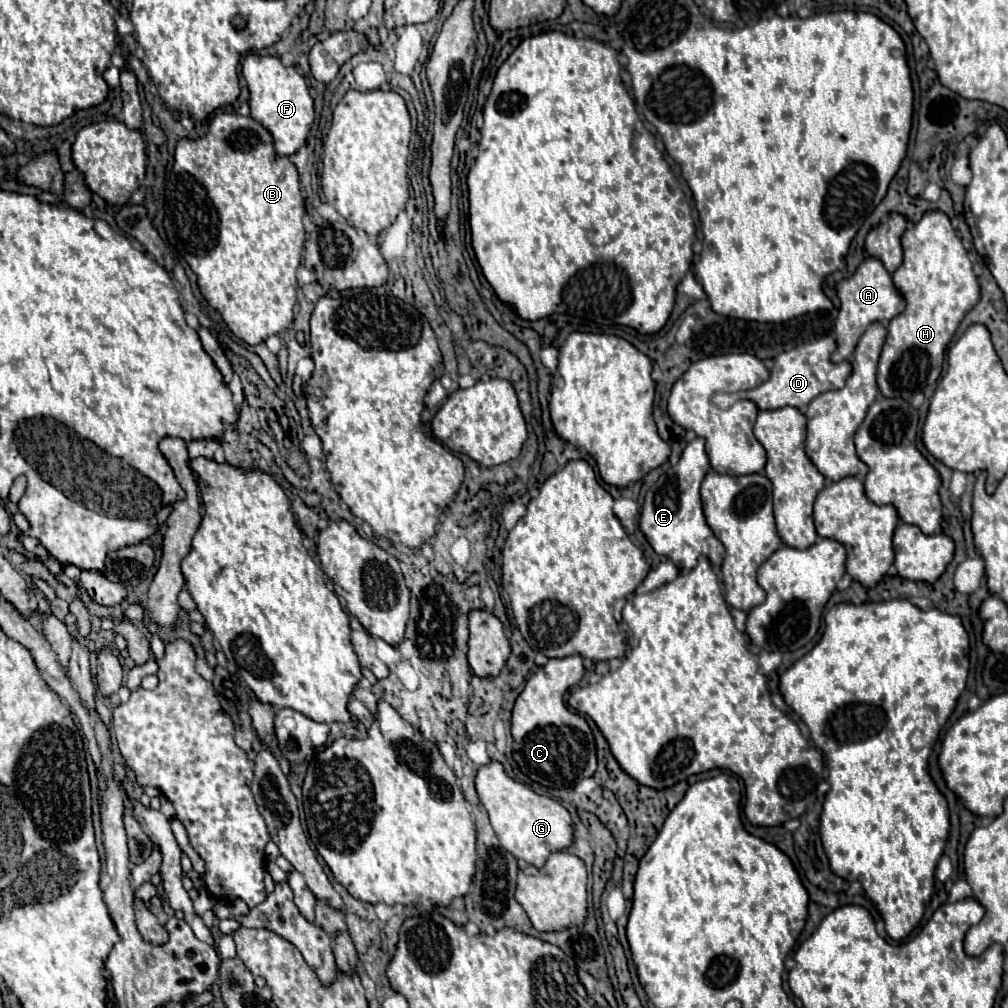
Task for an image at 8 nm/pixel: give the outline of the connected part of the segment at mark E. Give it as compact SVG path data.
M697 437L683 449L679 463L671 467L665 475L661 475L657 483L647 491L641 507L639 529L643 531L645 539L649 541L649 545L657 555L665 555L667 559L671 559L681 573L693 569L693 565L697 565L697 559L701 555L705 555L709 563L717 569L725 555L723 543L713 535L713 531L705 523L703 509L701 509L699 485L707 471L709 465L707 465L705 441Z

